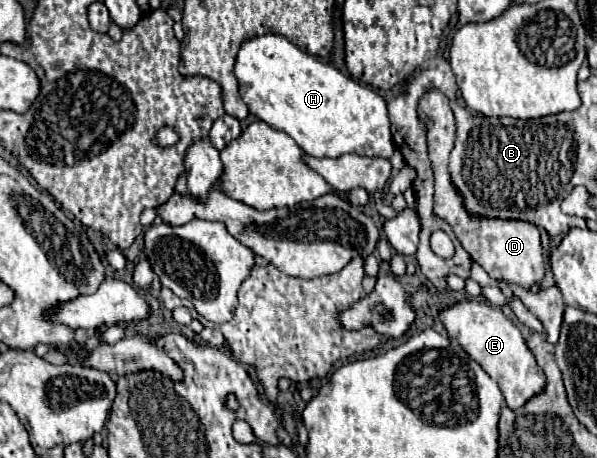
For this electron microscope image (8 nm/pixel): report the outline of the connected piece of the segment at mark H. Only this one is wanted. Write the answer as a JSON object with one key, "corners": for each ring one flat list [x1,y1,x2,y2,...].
{"corners":[[281,34,243,40,235,60,235,78,249,112,271,128,289,134,305,154,317,158,359,154,389,160,395,152,383,96,371,86,305,54]]}

